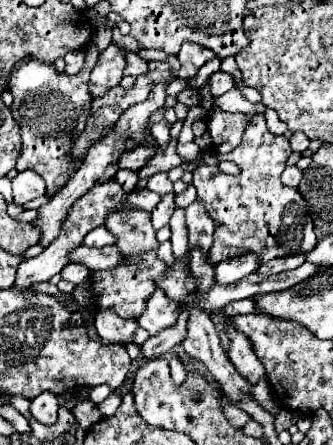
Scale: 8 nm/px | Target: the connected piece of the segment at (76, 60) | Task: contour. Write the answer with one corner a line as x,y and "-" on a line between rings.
74,51
74,53
68,53
64,57
66,61
66,75
76,75
80,69
82,69
82,63
84,63
84,51

